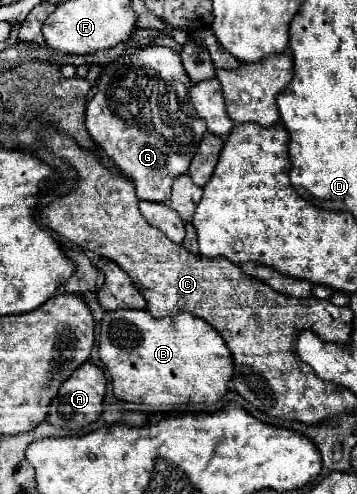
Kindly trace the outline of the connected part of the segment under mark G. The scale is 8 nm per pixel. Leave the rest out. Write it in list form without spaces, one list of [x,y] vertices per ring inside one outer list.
[[[148,45],[148,47],[142,47],[142,49],[134,51],[132,55],[122,55],[122,57],[118,57],[118,61],[108,63],[108,65],[104,67],[104,71],[100,73],[100,77],[98,77],[98,81],[96,81],[96,93],[94,93],[92,101],[88,103],[88,107],[86,107],[86,127],[90,127],[88,131],[90,131],[92,139],[104,149],[104,153],[116,163],[116,167],[118,167],[124,175],[128,175],[128,177],[134,181],[138,199],[146,199],[146,201],[168,201],[168,199],[170,199],[172,179],[188,171],[190,159],[192,159],[192,157],[196,155],[196,151],[198,151],[198,143],[200,143],[202,135],[206,133],[206,123],[198,117],[198,113],[194,111],[194,107],[192,107],[192,103],[190,103],[190,97],[188,97],[190,87],[192,87],[192,83],[190,83],[190,79],[188,79],[184,67],[182,67],[182,63],[180,63],[180,55],[174,53],[172,49],[160,47],[160,45]]]

